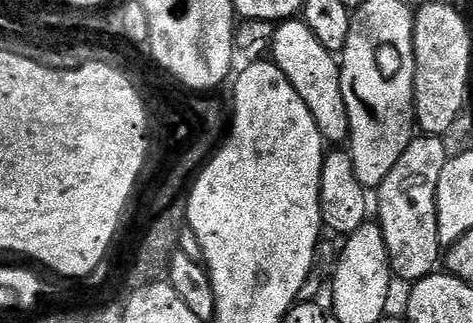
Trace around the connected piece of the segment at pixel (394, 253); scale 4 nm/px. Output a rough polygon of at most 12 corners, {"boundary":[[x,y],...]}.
{"boundary":[[419,134],[377,189],[392,273],[423,280],[441,260],[444,141]]}

